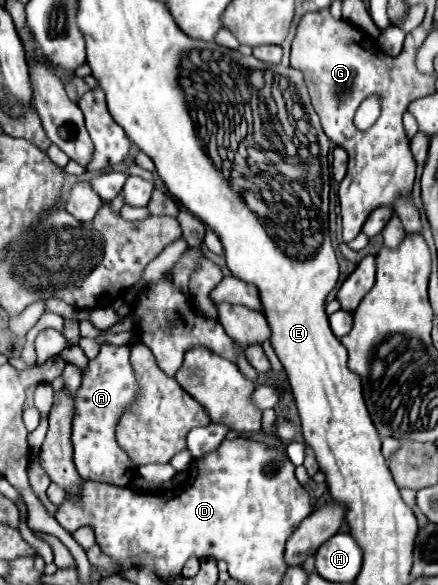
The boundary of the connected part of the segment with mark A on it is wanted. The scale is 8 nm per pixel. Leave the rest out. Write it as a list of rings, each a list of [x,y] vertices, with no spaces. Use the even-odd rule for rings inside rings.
[[[104,345],[96,359],[88,363],[88,373],[82,375],[82,387],[76,397],[76,417],[72,421],[72,445],[74,445],[74,463],[82,479],[112,483],[112,485],[130,485],[136,477],[134,463],[118,447],[114,429],[124,413],[126,405],[134,399],[136,379],[128,361],[130,347]]]

